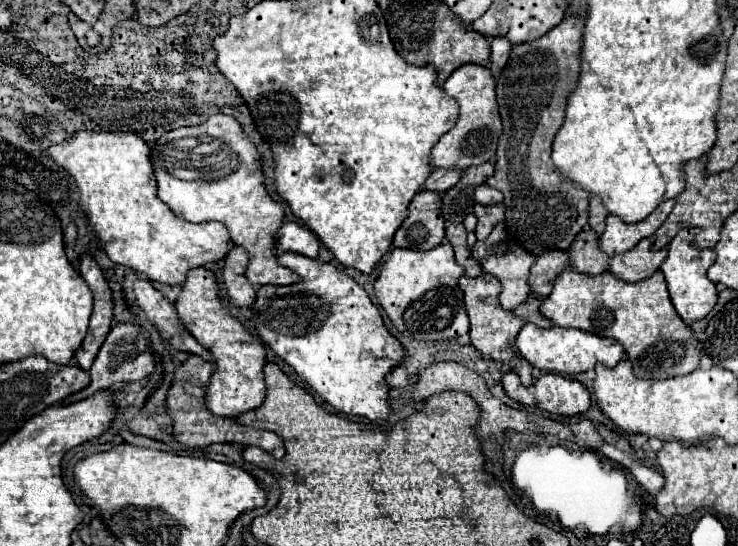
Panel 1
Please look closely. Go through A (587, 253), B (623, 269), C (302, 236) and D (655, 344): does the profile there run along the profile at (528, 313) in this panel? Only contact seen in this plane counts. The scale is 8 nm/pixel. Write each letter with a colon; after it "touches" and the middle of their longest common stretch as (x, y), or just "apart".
A: apart
B: apart
C: apart
D: touches (543, 315)

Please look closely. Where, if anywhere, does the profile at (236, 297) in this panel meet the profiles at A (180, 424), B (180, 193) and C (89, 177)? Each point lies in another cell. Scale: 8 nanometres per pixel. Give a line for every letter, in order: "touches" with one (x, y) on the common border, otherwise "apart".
A: apart
B: touches (247, 265)
C: touches (227, 253)

